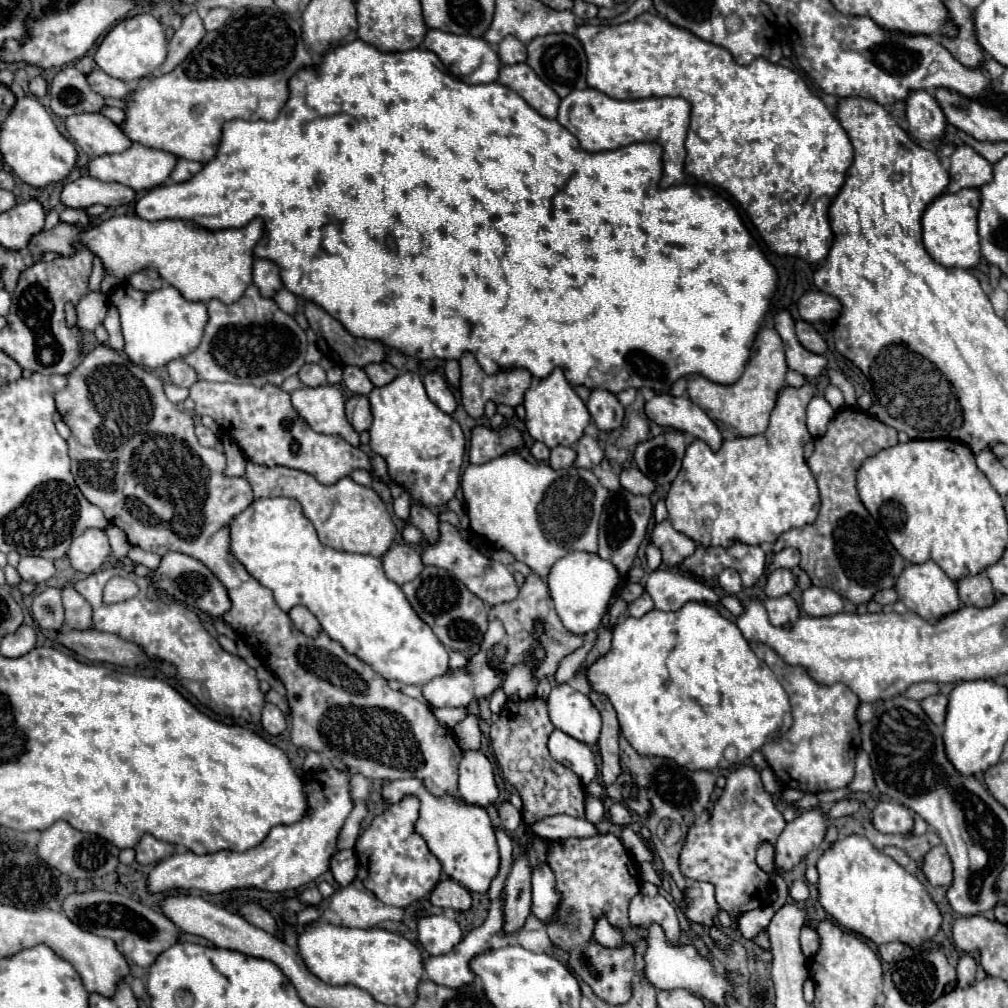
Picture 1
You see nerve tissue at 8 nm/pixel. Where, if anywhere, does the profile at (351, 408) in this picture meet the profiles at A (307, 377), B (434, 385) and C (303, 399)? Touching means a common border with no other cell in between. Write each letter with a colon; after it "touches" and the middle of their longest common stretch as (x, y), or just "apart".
A: apart
B: apart
C: touches (347, 419)

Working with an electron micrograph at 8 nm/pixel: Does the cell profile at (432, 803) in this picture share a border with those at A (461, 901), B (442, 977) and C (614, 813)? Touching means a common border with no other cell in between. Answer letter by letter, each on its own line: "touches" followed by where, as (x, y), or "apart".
A: touches (457, 882)
B: touches (500, 859)
C: apart

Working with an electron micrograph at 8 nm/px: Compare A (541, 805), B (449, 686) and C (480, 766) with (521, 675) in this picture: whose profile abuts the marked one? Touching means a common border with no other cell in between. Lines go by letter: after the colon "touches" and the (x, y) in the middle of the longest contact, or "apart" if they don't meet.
A: touches (521, 700)
B: touches (504, 678)
C: apart

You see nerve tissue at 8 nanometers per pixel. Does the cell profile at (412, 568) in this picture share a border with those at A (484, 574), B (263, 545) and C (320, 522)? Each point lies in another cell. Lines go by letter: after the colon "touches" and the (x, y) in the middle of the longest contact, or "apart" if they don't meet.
A: touches (420, 557)
B: touches (386, 575)
C: touches (386, 551)

